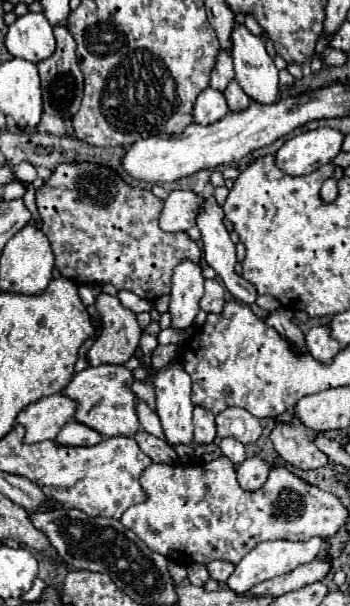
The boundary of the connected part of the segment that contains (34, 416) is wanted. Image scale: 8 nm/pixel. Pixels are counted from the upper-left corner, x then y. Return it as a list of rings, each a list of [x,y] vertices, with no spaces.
[[[53,394],[29,404],[17,414],[17,424],[25,428],[23,442],[37,444],[43,440],[53,440],[63,424],[67,424],[75,414],[75,402],[63,394]]]

